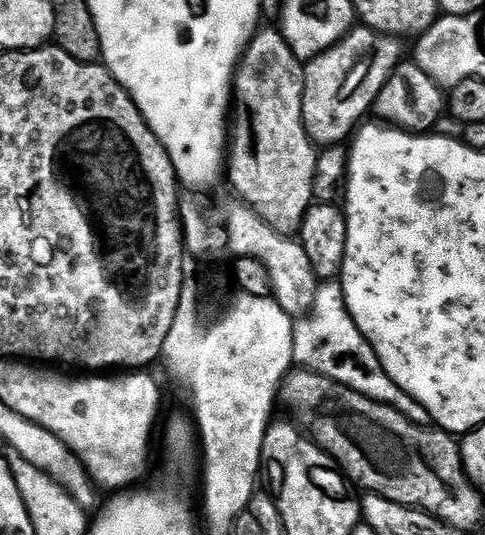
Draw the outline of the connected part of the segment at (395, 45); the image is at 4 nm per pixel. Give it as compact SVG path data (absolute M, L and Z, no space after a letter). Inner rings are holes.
M358 25L335 47L305 64L302 120L311 143L322 149L336 147L345 144L345 139L349 140L355 134L366 111L368 115L373 108L384 81L388 81L403 58L401 46L403 44L397 38L379 35L370 27Z

